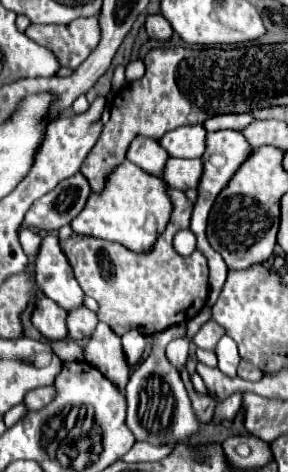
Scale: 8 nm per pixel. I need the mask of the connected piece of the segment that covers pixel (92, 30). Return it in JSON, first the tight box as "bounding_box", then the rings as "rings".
{"bounding_box":[26,17,100,69],"rings":[[[80,17],[68,25],[30,25],[26,37],[50,49],[60,67],[76,69],[100,41],[98,17]]]}

